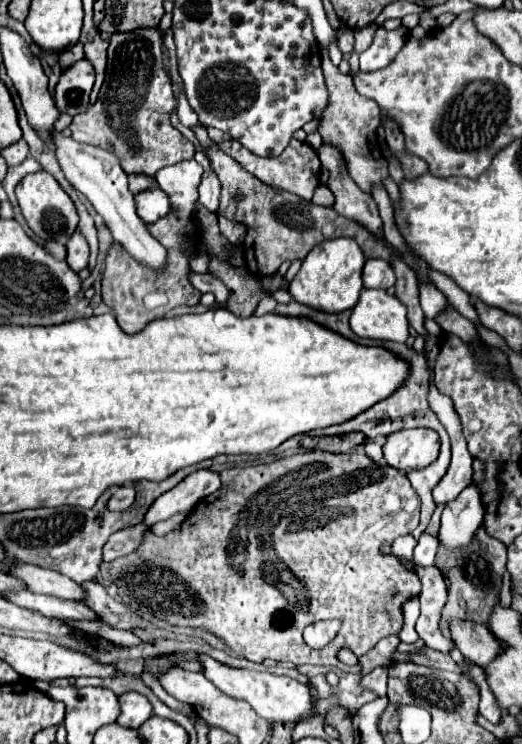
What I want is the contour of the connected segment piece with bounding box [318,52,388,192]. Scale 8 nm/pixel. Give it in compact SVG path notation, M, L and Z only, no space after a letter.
M322 52L320 56L322 56L322 70L324 70L328 92L330 92L330 102L322 116L318 132L322 134L324 142L330 142L342 150L348 172L354 178L354 182L364 192L370 192L372 184L382 182L382 178L388 176L388 162L386 162L384 154L382 154L382 172L380 172L380 144L378 144L378 136L376 136L376 128L380 126L380 108L378 108L378 104L374 104L374 100L360 96L356 92L352 76L342 74L338 70L338 66L334 66L330 62L328 52Z

